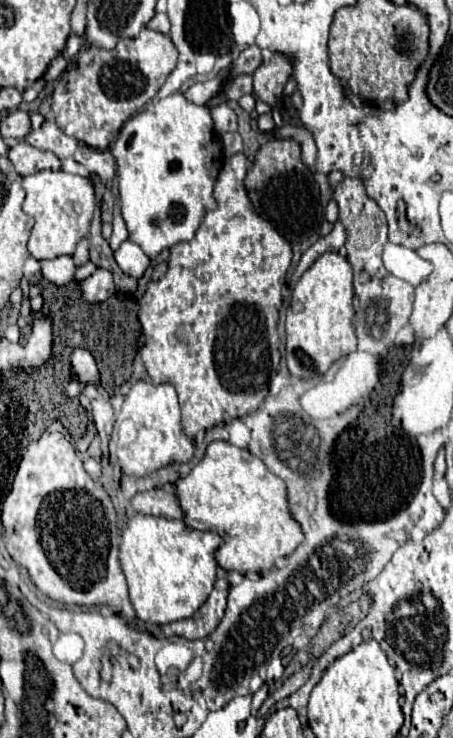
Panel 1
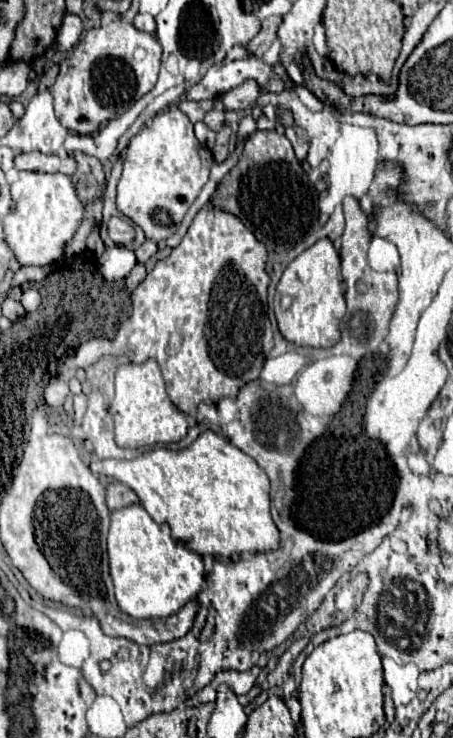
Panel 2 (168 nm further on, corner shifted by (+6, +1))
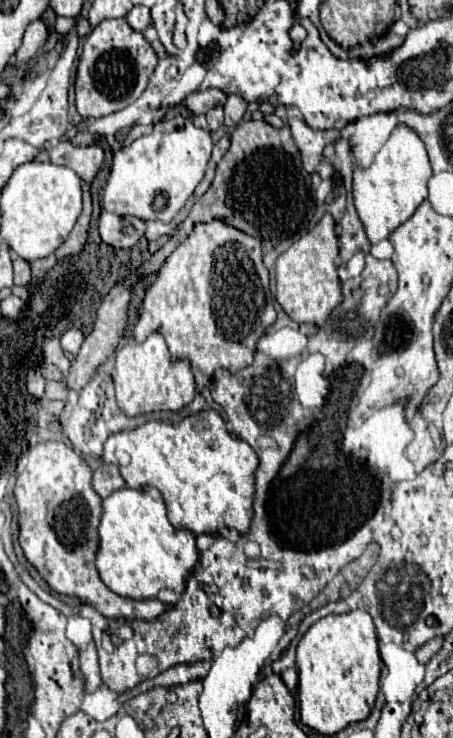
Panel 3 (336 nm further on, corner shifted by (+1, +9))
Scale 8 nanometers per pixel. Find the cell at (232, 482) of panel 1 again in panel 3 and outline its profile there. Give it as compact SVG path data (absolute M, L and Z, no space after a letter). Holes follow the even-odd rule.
M215 409L187 415L179 423L147 421L135 429L113 433L103 449L103 459L119 467L127 487L149 485L161 491L173 527L185 527L193 533L217 533L221 527L233 527L239 533L249 531L253 473L259 457L249 443L225 429L225 421Z

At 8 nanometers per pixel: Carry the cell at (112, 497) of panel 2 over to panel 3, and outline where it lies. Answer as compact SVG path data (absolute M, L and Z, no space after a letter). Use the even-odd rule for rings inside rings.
M103 463L99 469L93 471L93 489L99 497L107 497L109 493L123 489L125 481L117 469L117 465Z

